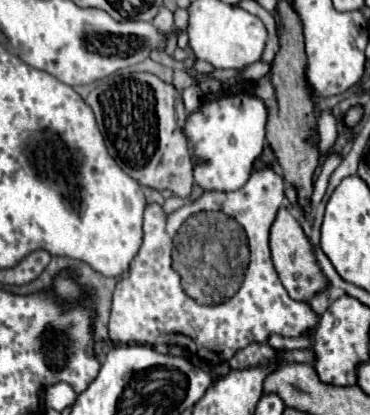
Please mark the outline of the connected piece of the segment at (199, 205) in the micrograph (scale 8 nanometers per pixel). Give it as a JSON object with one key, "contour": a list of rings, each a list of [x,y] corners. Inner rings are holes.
{"contour":[[[270,166],[252,170],[248,182],[234,190],[234,192],[204,192],[196,202],[184,204],[170,216],[164,216],[162,208],[158,204],[148,204],[144,212],[144,244],[138,250],[136,258],[130,264],[128,276],[124,276],[114,290],[114,304],[110,312],[110,340],[114,346],[122,344],[176,344],[186,348],[190,354],[208,360],[210,364],[218,366],[222,362],[228,362],[236,350],[248,346],[250,342],[266,342],[270,334],[280,334],[280,336],[300,336],[304,330],[314,328],[318,318],[310,310],[308,302],[296,302],[288,296],[286,288],[280,284],[278,272],[272,264],[270,252],[268,252],[268,232],[272,228],[272,220],[276,218],[276,212],[280,210],[284,202],[284,182],[282,176],[278,176]],[[206,210],[222,210],[226,216],[234,218],[248,236],[248,246],[250,246],[250,264],[246,270],[246,276],[238,288],[238,292],[228,298],[226,302],[220,304],[198,304],[192,300],[186,290],[182,288],[180,276],[176,276],[176,270],[172,268],[172,236],[176,234],[176,228],[180,228],[188,219],[188,216],[196,212],[206,212]]]}

